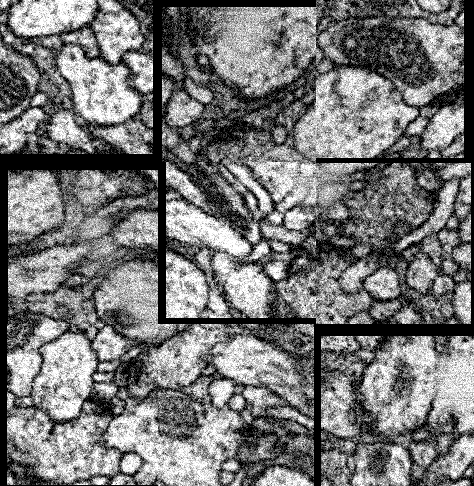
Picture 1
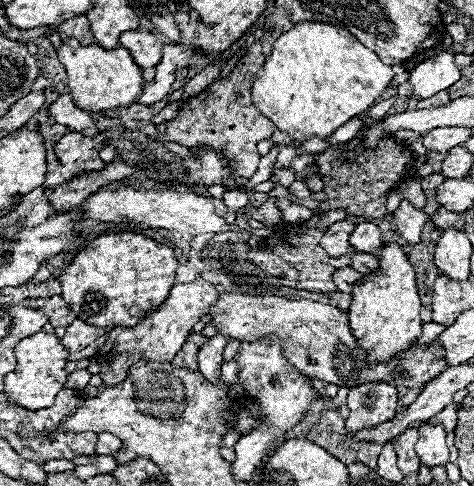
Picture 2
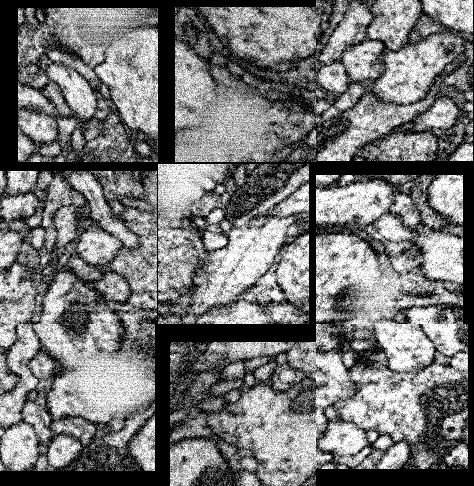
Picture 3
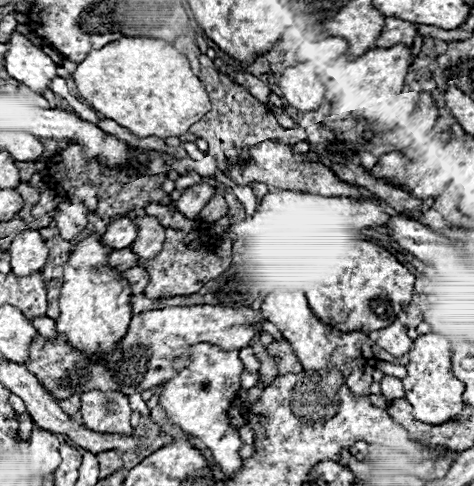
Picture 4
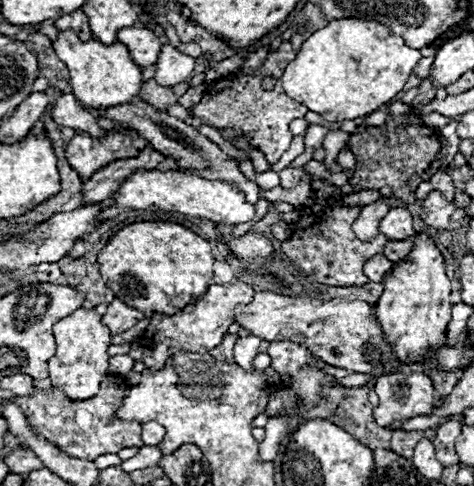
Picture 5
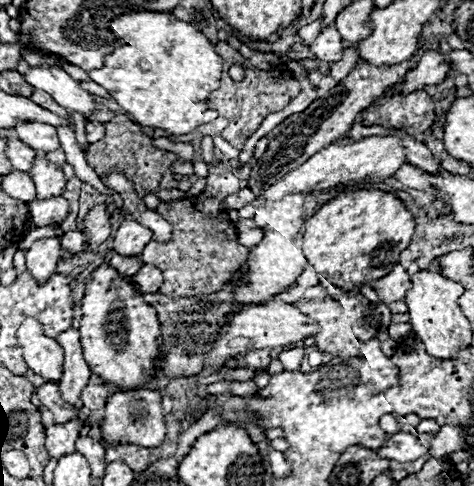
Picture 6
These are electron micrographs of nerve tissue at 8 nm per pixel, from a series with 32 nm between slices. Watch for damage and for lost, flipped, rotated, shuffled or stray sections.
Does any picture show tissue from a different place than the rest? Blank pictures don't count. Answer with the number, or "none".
none

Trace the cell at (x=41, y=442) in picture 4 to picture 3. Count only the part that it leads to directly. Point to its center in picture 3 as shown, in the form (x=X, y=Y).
(x=19, y=446)

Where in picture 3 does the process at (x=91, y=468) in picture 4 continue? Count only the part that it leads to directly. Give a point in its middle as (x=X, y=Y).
(x=63, y=449)

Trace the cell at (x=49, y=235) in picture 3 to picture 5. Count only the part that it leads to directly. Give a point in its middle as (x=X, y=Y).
(x=441, y=182)

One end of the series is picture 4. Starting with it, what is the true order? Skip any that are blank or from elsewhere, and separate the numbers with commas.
4, 2, 5, 1, 6, 3

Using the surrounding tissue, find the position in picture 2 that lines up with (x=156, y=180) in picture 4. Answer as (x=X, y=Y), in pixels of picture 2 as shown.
(x=333, y=191)

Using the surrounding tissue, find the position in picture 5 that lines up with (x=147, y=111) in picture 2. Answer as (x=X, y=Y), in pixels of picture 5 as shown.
(x=172, y=93)

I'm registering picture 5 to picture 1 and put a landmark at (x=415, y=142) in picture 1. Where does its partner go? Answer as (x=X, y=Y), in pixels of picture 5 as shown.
(x=421, y=85)

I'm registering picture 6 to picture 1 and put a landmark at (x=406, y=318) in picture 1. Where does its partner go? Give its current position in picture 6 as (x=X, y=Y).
(x=105, y=274)

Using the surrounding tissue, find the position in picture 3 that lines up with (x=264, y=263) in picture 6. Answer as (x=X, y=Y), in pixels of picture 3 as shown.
(x=227, y=265)

